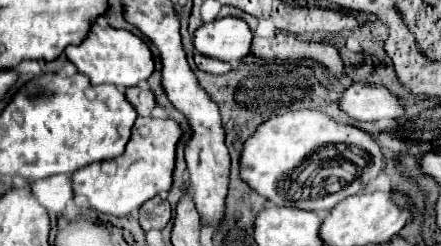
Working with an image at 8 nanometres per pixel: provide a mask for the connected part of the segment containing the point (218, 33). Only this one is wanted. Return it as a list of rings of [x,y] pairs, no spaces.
[[[221,18],[201,24],[193,34],[193,46],[199,54],[209,58],[235,62],[251,50],[251,30],[241,18]]]

